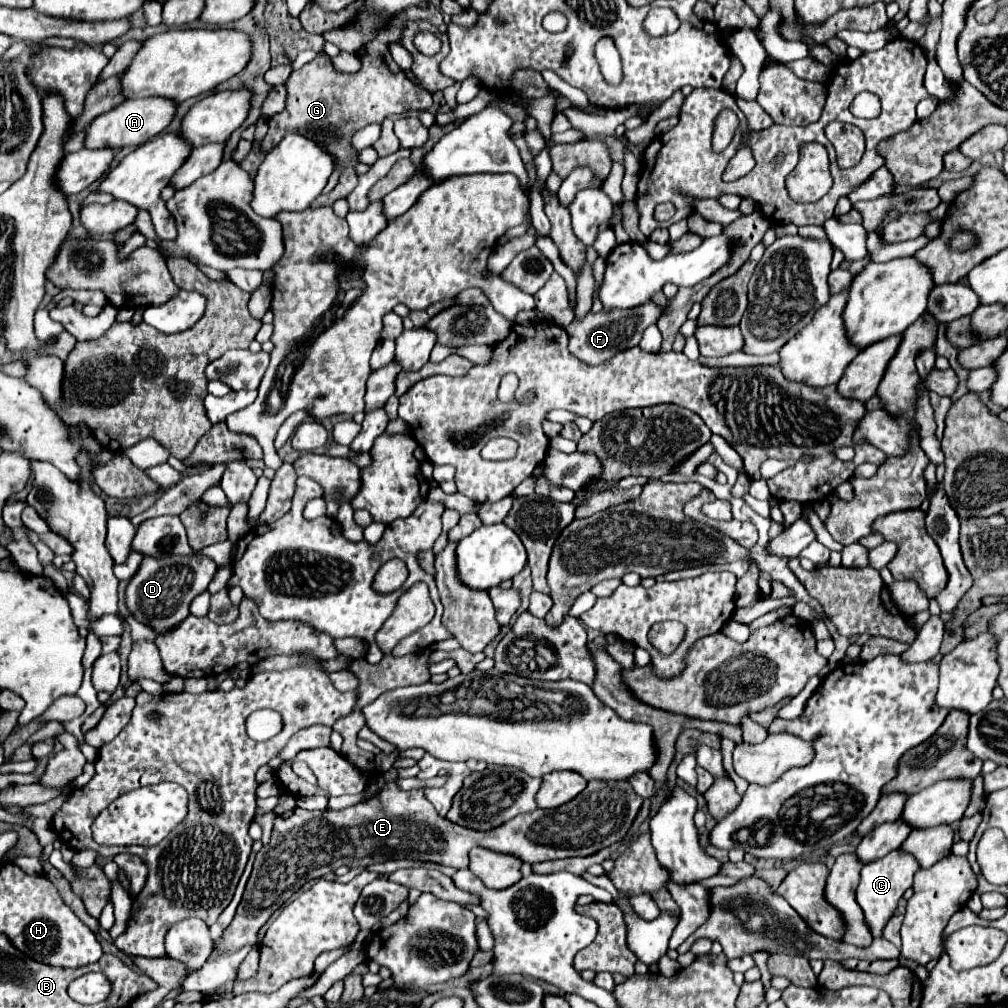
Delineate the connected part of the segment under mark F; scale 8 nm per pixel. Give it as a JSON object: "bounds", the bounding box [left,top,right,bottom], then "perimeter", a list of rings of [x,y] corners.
{"bounds":[567,302,661,364],"perimeter":[[[647,302],[645,306],[637,306],[633,310],[613,310],[613,314],[587,314],[581,322],[573,322],[567,326],[569,334],[569,352],[579,358],[585,364],[603,364],[611,360],[615,354],[629,350],[639,344],[643,330],[649,324],[655,324],[661,316],[661,308],[653,302]]]}

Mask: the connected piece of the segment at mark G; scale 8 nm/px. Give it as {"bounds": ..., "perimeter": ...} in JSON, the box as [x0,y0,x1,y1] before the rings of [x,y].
{"bounds":[261,6,443,208],"perimeter":[[[411,6],[405,12],[401,12],[397,18],[391,20],[391,26],[387,32],[379,34],[377,40],[371,40],[363,46],[361,70],[355,74],[345,74],[345,72],[335,70],[335,66],[331,64],[331,58],[327,54],[319,54],[315,60],[307,62],[301,70],[291,72],[291,76],[287,78],[285,110],[269,118],[269,132],[261,142],[261,150],[263,152],[273,150],[287,134],[293,134],[293,132],[303,134],[309,140],[321,142],[321,148],[327,148],[327,152],[335,160],[335,166],[341,168],[343,172],[339,176],[337,186],[329,194],[323,194],[313,202],[315,208],[331,206],[335,200],[345,198],[357,186],[355,166],[359,164],[359,152],[351,144],[351,138],[357,130],[373,122],[383,122],[391,114],[427,110],[431,106],[431,94],[425,90],[421,92],[417,86],[413,86],[407,74],[399,66],[395,66],[389,51],[389,44],[400,40],[404,25],[416,20],[424,20],[433,26],[441,26],[443,14],[435,6],[429,6],[425,10]]]}

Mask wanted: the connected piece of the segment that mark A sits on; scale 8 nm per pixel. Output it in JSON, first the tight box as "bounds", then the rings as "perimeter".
{"bounds":[85,98,177,150],"perimeter":[[[139,98],[139,100],[125,100],[117,108],[97,116],[91,126],[87,128],[85,134],[85,148],[89,150],[99,150],[99,148],[125,148],[125,146],[141,146],[159,132],[163,132],[173,114],[175,114],[177,104],[169,102],[165,98]]]}

